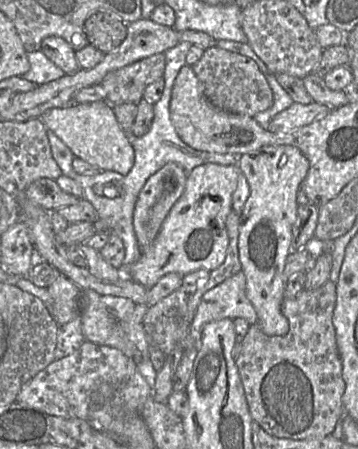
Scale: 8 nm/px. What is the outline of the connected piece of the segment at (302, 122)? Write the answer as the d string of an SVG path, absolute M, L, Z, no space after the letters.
M294 102L272 119L269 130L285 134L312 123L328 111L330 108L320 103L300 104Z

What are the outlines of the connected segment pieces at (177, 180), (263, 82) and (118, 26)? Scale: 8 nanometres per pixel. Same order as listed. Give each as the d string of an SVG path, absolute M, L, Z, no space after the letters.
M169 162L152 174L140 190L133 211L132 225L141 252L152 244L170 209L182 195L187 175L182 166Z
M213 45L204 50L200 60L192 65L192 69L206 98L224 111L254 117L273 105L273 92L267 79L257 63L247 56Z
M97 11L85 20L84 31L89 44L106 54L125 40L127 26L115 13Z

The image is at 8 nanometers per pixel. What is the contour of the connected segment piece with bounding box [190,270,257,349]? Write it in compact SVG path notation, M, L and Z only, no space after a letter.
M241 270L203 294L190 324L190 335L193 339L195 339L195 346L197 349L202 328L209 322L221 320L223 318L230 318L232 320L235 318L243 318L250 325L257 323L257 314L255 308L246 297L245 289L246 277Z

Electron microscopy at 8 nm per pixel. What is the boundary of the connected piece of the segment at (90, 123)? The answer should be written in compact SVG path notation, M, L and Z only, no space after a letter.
M106 101L74 103L46 111L41 120L71 150L73 155L100 170L127 174L135 161L131 136L122 130L112 105Z

